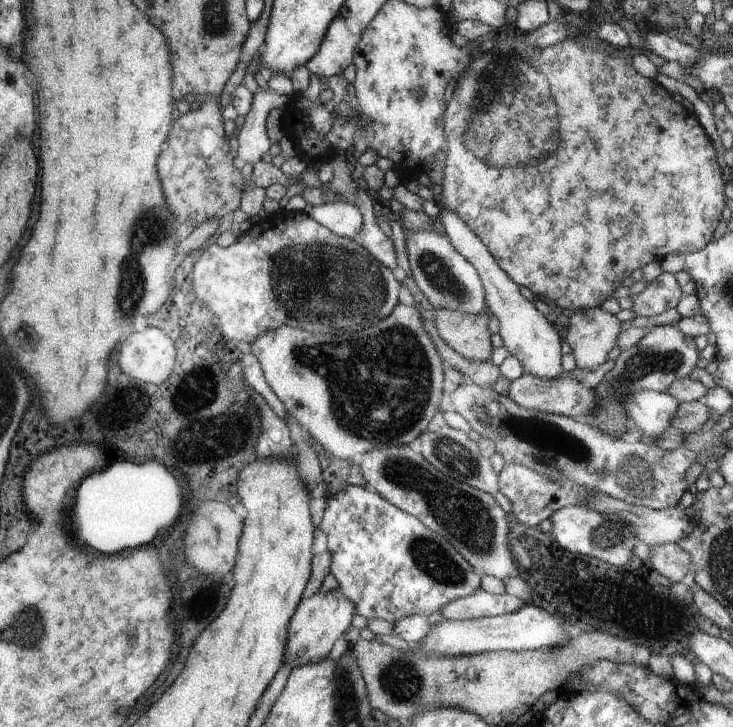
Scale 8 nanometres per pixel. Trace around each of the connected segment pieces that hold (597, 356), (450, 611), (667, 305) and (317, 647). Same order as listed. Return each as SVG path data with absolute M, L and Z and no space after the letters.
M590 306L576 311L569 320L568 332L566 332L566 342L572 348L576 366L588 370L596 370L598 366L602 366L608 360L608 352L616 346L618 334L621 332L620 326L622 324L618 322L618 318L604 310L602 306Z
M476 590L475 593L448 602L440 614L448 620L472 620L513 613L525 604L523 599L509 593L495 595L486 590Z
M662 273L650 282L642 292L633 296L632 310L637 316L656 316L674 308L682 298L680 286L672 273Z
M338 587L332 592L316 592L310 598L304 598L304 602L296 610L291 624L288 626L288 639L286 652L284 652L284 663L290 668L300 668L306 664L318 664L324 658L328 658L334 642L346 634L350 628L356 612L356 603L350 602L341 594Z

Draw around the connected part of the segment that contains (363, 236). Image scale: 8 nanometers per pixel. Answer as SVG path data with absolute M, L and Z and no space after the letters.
M358 189L355 194L355 206L362 214L363 226L354 241L370 252L384 266L391 269L397 268L396 248L394 248L391 238L385 236L377 224L378 206L376 202L370 200L370 196L364 190Z

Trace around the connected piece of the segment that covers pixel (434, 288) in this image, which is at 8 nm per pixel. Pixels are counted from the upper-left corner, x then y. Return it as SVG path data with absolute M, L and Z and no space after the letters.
M440 228L430 231L406 232L406 251L412 269L412 278L436 309L449 309L467 314L483 314L487 294L482 276L475 266L452 247Z

